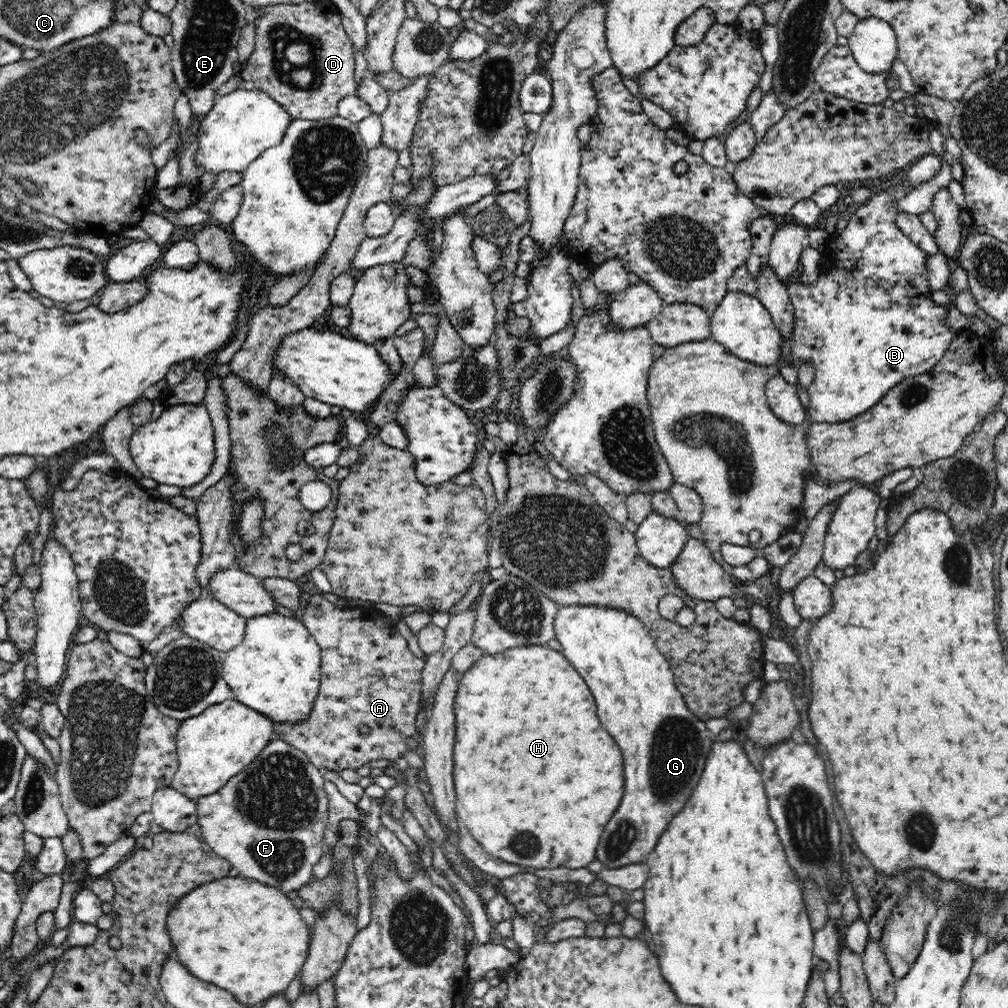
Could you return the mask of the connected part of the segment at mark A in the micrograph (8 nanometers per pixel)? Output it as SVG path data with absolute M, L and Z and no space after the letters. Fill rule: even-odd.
M313 595L308 602L308 606L304 608L304 615L300 618L301 623L307 628L307 631L315 638L317 645L321 650L321 678L320 686L318 690L317 700L314 704L313 714L308 721L303 724L297 724L297 726L290 726L290 724L276 724L274 729L280 737L279 740L298 748L298 751L304 752L308 755L310 760L310 765L320 770L325 771L330 769L333 771L343 771L346 769L351 769L358 771L364 765L368 765L371 761L384 759L392 760L397 762L398 758L402 754L406 754L409 750L410 738L415 735L416 730L416 716L420 708L421 702L421 674L425 665L425 658L420 659L412 655L410 648L408 647L408 642L404 639L404 636L398 631L397 623L392 617L385 614L368 614L366 610L361 607L338 609L335 605L330 603L328 600L324 599L323 595ZM366 727L368 732L363 734L361 729Z

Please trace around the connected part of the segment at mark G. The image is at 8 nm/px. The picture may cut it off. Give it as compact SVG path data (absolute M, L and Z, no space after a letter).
M557 603L557 607L558 612L553 620L555 638L562 646L563 655L580 672L590 692L594 694L598 716L604 728L614 736L614 740L618 740L624 754L626 792L618 814L614 814L614 818L606 826L602 844L598 848L598 858L608 869L644 863L646 854L651 854L654 850L660 834L666 831L670 818L674 812L678 812L678 808L682 808L682 802L690 794L690 788L698 782L706 764L704 760L710 754L713 736L706 729L705 723L686 707L669 661L656 646L648 627L634 613L582 604Z

